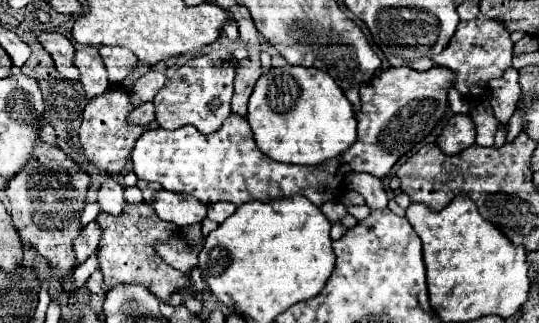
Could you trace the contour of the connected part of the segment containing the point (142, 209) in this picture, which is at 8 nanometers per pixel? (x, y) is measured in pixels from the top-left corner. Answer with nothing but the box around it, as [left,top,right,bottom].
[95,203,189,301]

